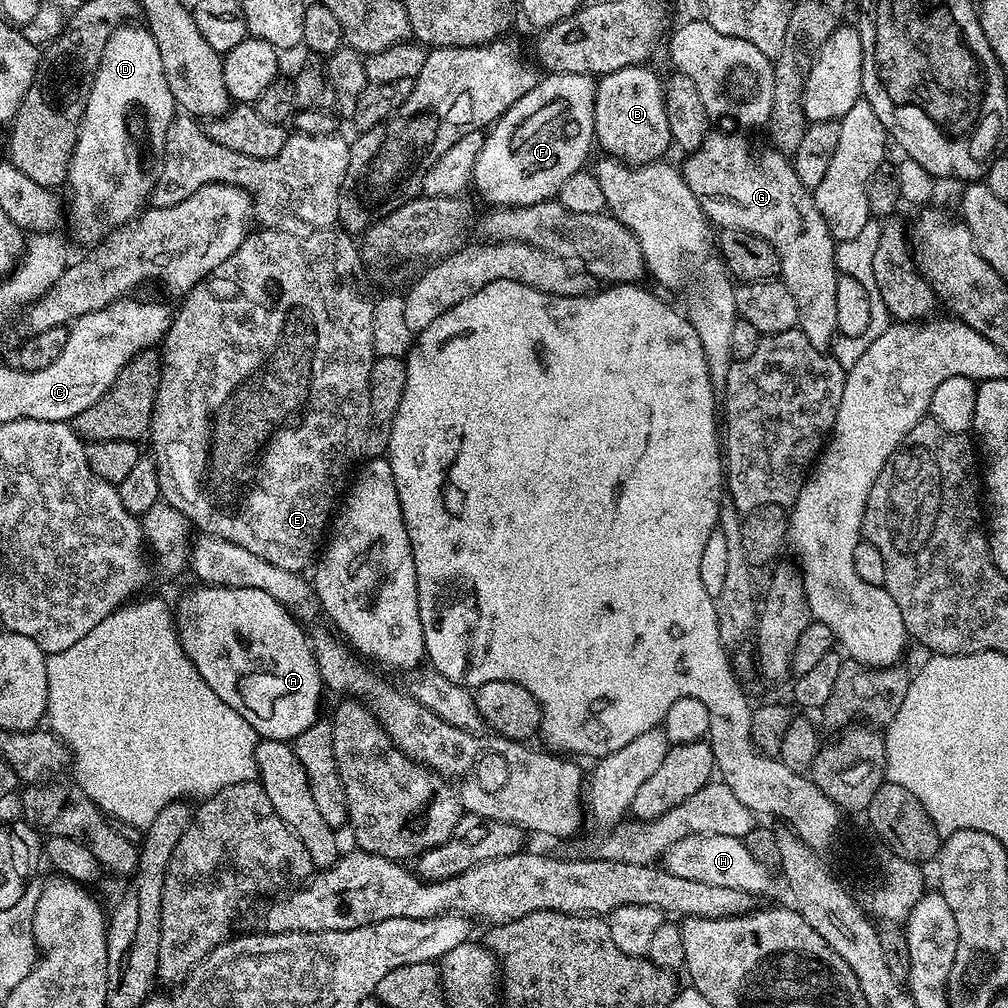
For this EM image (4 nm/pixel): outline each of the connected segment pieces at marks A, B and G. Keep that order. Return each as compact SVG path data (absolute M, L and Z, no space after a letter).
M196 586L174 604L174 623L180 635L182 650L190 662L202 674L206 686L230 706L238 710L242 718L265 740L295 741L302 730L306 730L319 719L318 704L324 695L323 680L317 666L316 654L310 640L300 629L301 621L279 604L266 590L249 588L217 588Z
M635 64L596 80L594 98L595 143L605 148L609 157L639 166L661 159L673 143L664 105L664 87L648 66Z
M713 131L706 137L700 149L683 157L682 175L705 216L717 229L744 228L774 246L774 250L780 255L779 279L784 281L786 290L790 290L794 303L798 306L798 331L806 334L806 338L810 338L811 344L816 348L828 350L838 336L838 309L834 299L838 291L837 241L832 239L830 230L818 210L815 195L810 194L802 182L798 182L791 159L783 152L767 151L761 156L755 156L742 137L723 136L722 133Z

